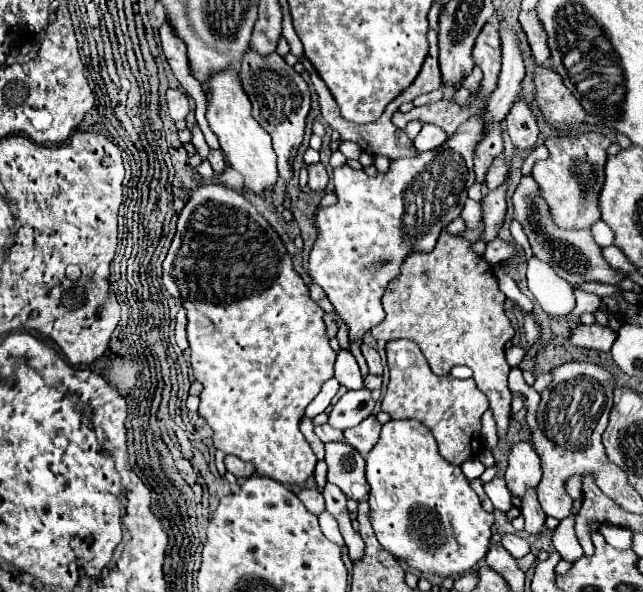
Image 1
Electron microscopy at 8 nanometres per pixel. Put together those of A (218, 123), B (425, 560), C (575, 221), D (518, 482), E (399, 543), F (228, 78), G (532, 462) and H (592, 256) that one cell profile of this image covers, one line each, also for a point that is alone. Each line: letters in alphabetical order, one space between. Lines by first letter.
A F
B E
C
D G
H

